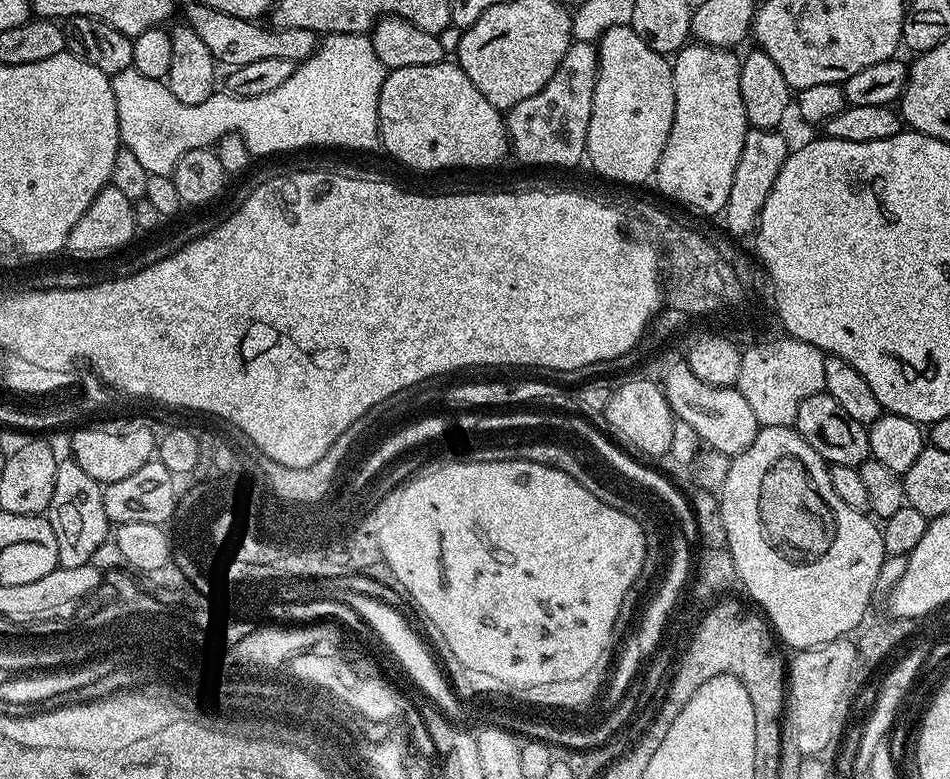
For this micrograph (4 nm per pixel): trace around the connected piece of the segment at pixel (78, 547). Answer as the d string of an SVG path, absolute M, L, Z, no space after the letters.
M71 458L59 461L54 498L50 498L46 519L54 530L54 538L58 538L58 565L62 568L91 564L94 550L98 550L98 546L102 546L110 536L102 486Z

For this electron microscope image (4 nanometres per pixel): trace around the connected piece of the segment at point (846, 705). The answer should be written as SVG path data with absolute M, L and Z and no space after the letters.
M841 638L823 644L817 648L802 648L795 653L796 656L786 668L786 707L784 709L784 735L786 742L794 746L796 753L804 758L816 758L828 747L835 745L844 735L844 726L850 719L850 692L848 687L852 684L852 675L858 669L858 653L856 645L851 639Z

